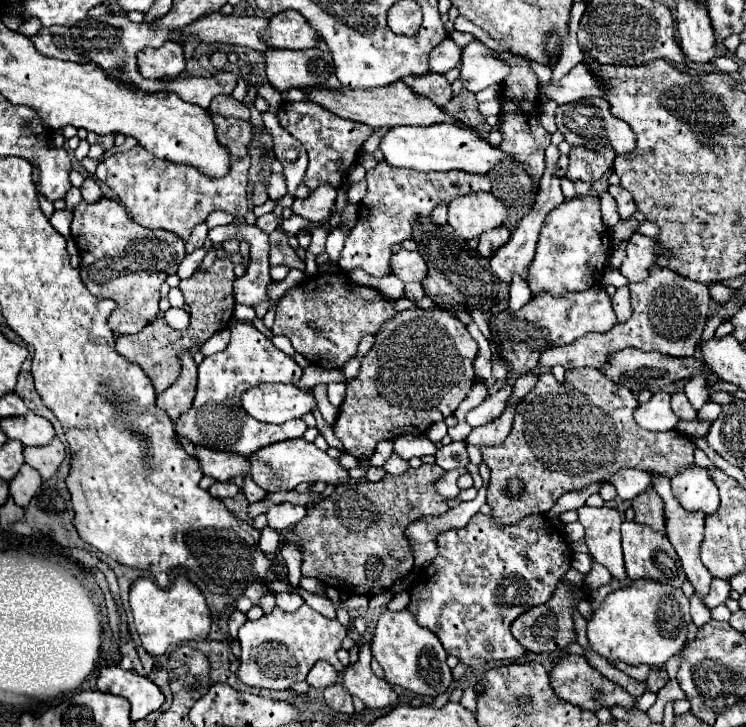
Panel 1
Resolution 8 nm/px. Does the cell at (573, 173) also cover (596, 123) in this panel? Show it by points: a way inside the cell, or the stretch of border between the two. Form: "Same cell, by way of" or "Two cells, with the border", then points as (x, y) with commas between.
Two cells, with the border (571, 147), (584, 147), (588, 148), (588, 150), (603, 151), (605, 147), (609, 146), (610, 148), (612, 148), (614, 152), (616, 152), (617, 155)

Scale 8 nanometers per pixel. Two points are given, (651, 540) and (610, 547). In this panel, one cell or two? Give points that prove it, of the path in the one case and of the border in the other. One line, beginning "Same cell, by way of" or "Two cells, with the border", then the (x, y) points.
Two cells, with the border (624, 520), (621, 525), (621, 545), (623, 548), (623, 559), (627, 577)

